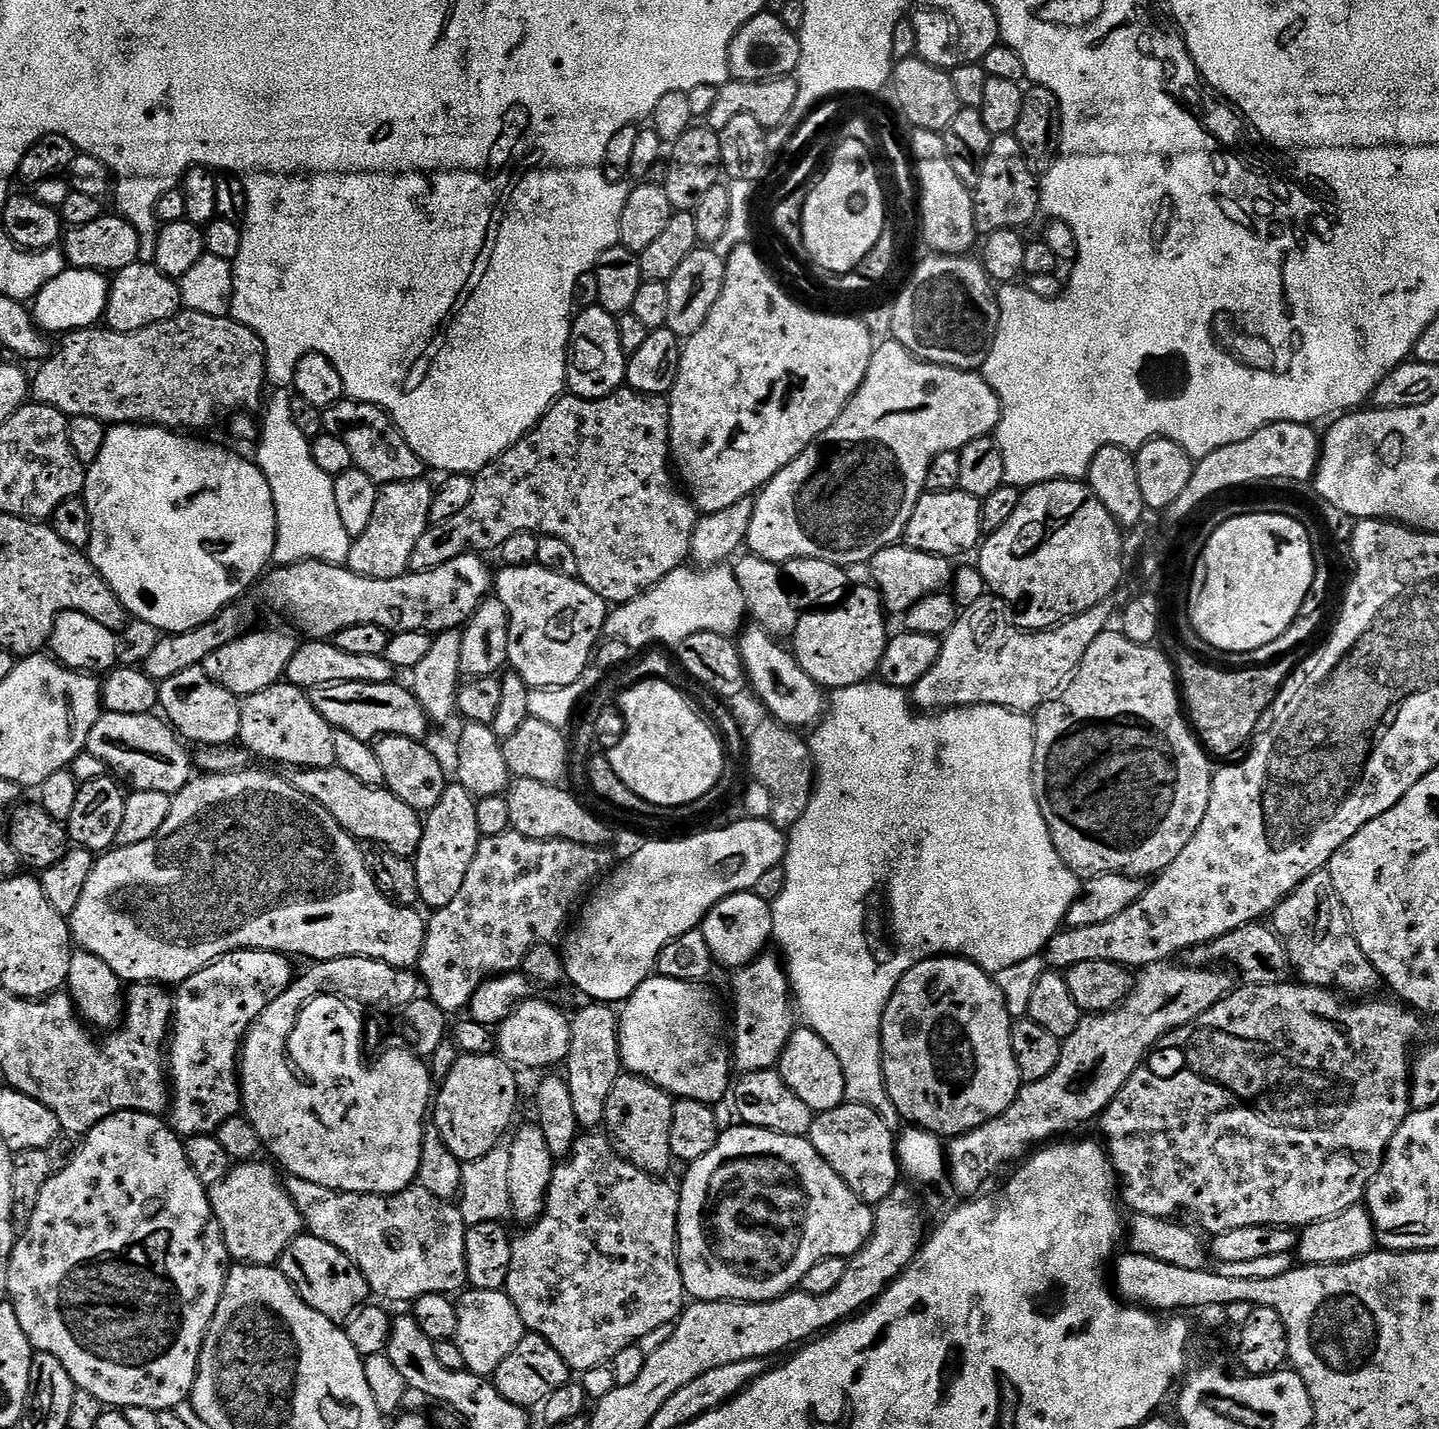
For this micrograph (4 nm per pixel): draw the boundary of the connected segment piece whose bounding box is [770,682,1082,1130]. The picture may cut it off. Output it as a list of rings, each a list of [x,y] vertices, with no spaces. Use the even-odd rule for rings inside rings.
[[[865,682],[835,689],[827,701],[822,719],[811,732],[810,747],[812,761],[816,764],[816,786],[812,790],[806,814],[798,818],[786,836],[782,865],[786,874],[786,887],[770,904],[774,944],[781,948],[779,951],[798,1005],[799,1019],[813,1032],[817,1032],[826,1046],[834,1050],[838,1062],[842,1062],[842,1074],[846,1078],[845,1101],[874,1110],[874,1114],[882,1118],[886,1127],[896,1130],[901,1127],[902,1121],[884,1085],[880,1031],[884,1008],[904,975],[916,964],[937,956],[961,957],[989,974],[1008,972],[1035,956],[1037,959],[1047,948],[1048,939],[1061,931],[1062,925],[1067,921],[1068,911],[1076,901],[1082,880],[1062,862],[1034,794],[1032,767],[1036,725],[1031,715],[985,704],[921,714],[910,703],[909,693],[905,689],[883,682]]]

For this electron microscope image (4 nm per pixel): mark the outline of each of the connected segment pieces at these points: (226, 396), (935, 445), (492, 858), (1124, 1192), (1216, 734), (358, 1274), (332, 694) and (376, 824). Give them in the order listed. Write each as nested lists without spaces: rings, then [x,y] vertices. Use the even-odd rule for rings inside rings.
[[[181,310],[169,320],[142,330],[115,332],[107,326],[93,326],[67,333],[61,340],[64,341],[60,349],[57,352],[55,349],[37,367],[41,368],[36,376],[34,372],[30,396],[35,403],[54,406],[69,418],[89,416],[109,426],[151,424],[158,428],[192,430],[188,428],[210,427],[216,415],[227,417],[233,410],[260,408],[266,396],[264,384],[268,371],[264,337],[259,336],[256,329],[242,326],[231,315],[211,316]]]
[[[885,338],[872,349],[870,366],[866,370],[866,378],[860,383],[859,390],[852,396],[852,401],[842,410],[842,414],[830,427],[823,432],[816,441],[809,446],[794,462],[790,462],[779,474],[765,484],[755,497],[756,505],[754,514],[750,518],[748,527],[748,539],[746,548],[751,555],[760,556],[778,565],[783,565],[787,560],[798,558],[822,558],[826,562],[853,566],[852,564],[867,565],[884,548],[890,548],[901,543],[906,522],[910,522],[910,514],[914,514],[914,506],[918,506],[918,498],[926,491],[926,474],[930,470],[930,462],[938,458],[943,452],[959,452],[970,442],[974,442],[983,436],[992,436],[1000,425],[1000,400],[994,394],[994,390],[984,380],[979,371],[959,372],[956,368],[947,368],[937,364],[927,364],[918,359],[906,346],[902,346],[897,340]]]
[[[511,830],[483,837],[478,854],[474,854],[474,862],[470,862],[470,870],[466,870],[466,882],[462,882],[462,890],[458,890],[454,902],[435,909],[427,917],[418,965],[419,979],[423,987],[424,984],[428,987],[427,995],[444,1013],[463,1013],[478,986],[493,976],[517,971],[534,946],[555,941],[555,936],[565,931],[564,923],[572,907],[574,912],[589,889],[613,867],[608,850],[604,846],[569,840],[535,840]]]
[[[1285,982],[1274,986],[1244,984],[1233,987],[1228,995],[1210,1006],[1206,1014],[1194,1018],[1194,1022],[1167,1032],[1156,1044],[1150,1063],[1134,1070],[1126,1086],[1122,1086],[1120,1093],[1108,1104],[1108,1109],[1098,1120],[1098,1125],[1104,1131],[1102,1140],[1106,1145],[1108,1158],[1112,1161],[1112,1170],[1119,1177],[1119,1199],[1123,1203],[1125,1200],[1133,1208],[1133,1213],[1153,1216],[1159,1220],[1171,1220],[1179,1217],[1179,1212],[1185,1212],[1193,1220],[1191,1223],[1201,1233],[1208,1232],[1209,1237],[1221,1236],[1242,1226],[1274,1226],[1300,1230],[1319,1220],[1334,1218],[1342,1214],[1342,1210],[1359,1205],[1365,1199],[1370,1182],[1382,1166],[1384,1155],[1398,1126],[1402,1126],[1402,1122],[1408,1117],[1410,1053],[1413,1051],[1412,1043],[1420,1036],[1421,1020],[1415,1011],[1409,1010],[1400,1002],[1391,1004],[1388,1000],[1372,1000],[1369,1004],[1360,1003],[1364,1002],[1349,1002],[1335,991],[1313,988],[1311,984],[1299,982]]]
[[[1183,655],[1175,657],[1174,667],[1182,693],[1182,708],[1193,733],[1213,757],[1235,757],[1232,755],[1257,735],[1256,727],[1260,719],[1264,715],[1267,717],[1275,705],[1276,695],[1284,686],[1282,678],[1274,680],[1276,684],[1272,684],[1272,680],[1266,680],[1266,666],[1233,670],[1207,663],[1198,656]]]
[[[311,1234],[295,1236],[286,1246],[278,1261],[280,1273],[294,1286],[294,1290],[318,1314],[344,1322],[369,1299],[368,1283],[362,1270],[349,1256],[342,1254],[338,1246],[322,1242],[322,1238]]]
[[[399,682],[390,684],[327,684],[310,692],[314,710],[326,718],[337,732],[354,734],[369,742],[382,736],[405,736],[423,741],[430,729],[428,715],[418,698]]]
[[[301,768],[290,776],[292,785],[306,798],[314,798],[351,836],[361,842],[381,844],[399,856],[415,857],[418,846],[422,842],[424,822],[421,813],[415,812],[402,798],[398,798],[390,789],[383,786],[375,788],[366,786],[366,782],[358,782],[354,774],[346,774],[346,770],[337,768]]]

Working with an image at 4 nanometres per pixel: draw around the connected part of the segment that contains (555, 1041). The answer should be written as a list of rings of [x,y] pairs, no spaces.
[[[529,998],[527,1000],[524,1000],[517,1006],[513,1012],[509,1014],[505,1020],[501,1021],[501,1023],[498,1025],[498,1031],[495,1033],[496,1037],[496,1046],[499,1052],[499,1055],[503,1057],[503,1059],[507,1060],[509,1064],[513,1066],[519,1066],[521,1064],[524,1068],[548,1068],[544,1070],[552,1070],[555,1068],[552,1068],[555,1066],[555,1064],[563,1065],[565,1061],[567,1061],[568,1058],[568,1051],[570,1050],[570,1026],[572,1025],[569,1013],[564,1013],[562,1009],[555,1008],[552,1004],[547,1004],[544,1000],[536,1000],[537,998]]]

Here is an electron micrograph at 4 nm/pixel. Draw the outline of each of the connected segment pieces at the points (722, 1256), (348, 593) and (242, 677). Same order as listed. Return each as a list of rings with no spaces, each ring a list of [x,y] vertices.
[[[739,1127],[732,1128],[729,1132],[728,1129],[721,1131],[714,1147],[706,1154],[702,1154],[702,1158],[691,1161],[687,1165],[688,1173],[684,1176],[684,1185],[679,1185],[678,1188],[680,1209],[676,1219],[676,1246],[680,1253],[684,1291],[696,1302],[702,1300],[745,1300],[757,1304],[767,1300],[776,1300],[779,1296],[793,1291],[802,1282],[802,1278],[806,1278],[810,1266],[814,1266],[831,1256],[851,1258],[872,1237],[873,1209],[864,1201],[859,1200],[854,1194],[854,1190],[850,1190],[850,1186],[846,1186],[846,1182],[842,1182],[840,1175],[826,1163],[822,1154],[818,1154],[811,1139],[803,1136],[778,1134],[765,1128]]]
[[[480,554],[459,556],[454,558],[454,562],[446,562],[446,566],[438,566],[433,572],[409,571],[398,578],[385,580],[359,576],[347,566],[303,560],[301,564],[273,567],[259,585],[260,596],[274,611],[286,612],[289,618],[294,620],[302,631],[309,632],[312,635],[309,637],[316,642],[334,638],[342,630],[346,630],[346,626],[363,624],[382,626],[389,634],[398,632],[439,634],[451,632],[467,624],[474,610],[478,610],[480,603],[493,591],[494,572],[493,569],[488,569],[488,564],[484,560],[487,559]]]
[[[272,628],[265,632],[248,630],[234,642],[222,646],[222,650],[214,650],[214,654],[210,654],[210,658],[206,658],[202,666],[209,678],[218,682],[218,686],[230,690],[238,698],[243,698],[281,683],[297,647],[298,640],[288,632],[275,632]]]

